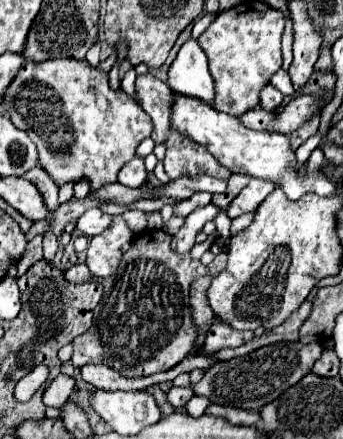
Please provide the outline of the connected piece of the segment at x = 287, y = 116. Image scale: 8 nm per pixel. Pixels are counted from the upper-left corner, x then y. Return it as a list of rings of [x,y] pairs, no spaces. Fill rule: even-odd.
[[[320,93],[300,95],[290,105],[280,107],[278,113],[264,113],[264,109],[260,107],[250,109],[240,117],[240,123],[246,125],[248,129],[280,131],[286,135],[296,131],[314,115],[320,115],[324,107],[326,107],[326,97],[320,97]]]

